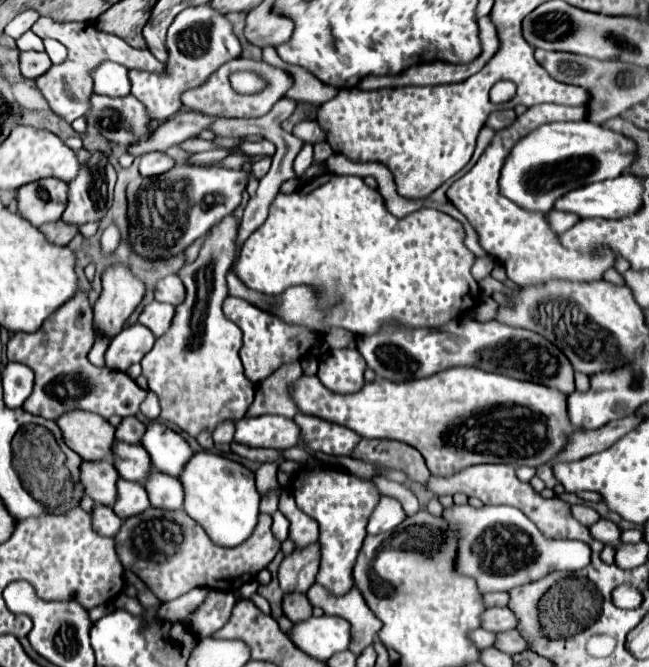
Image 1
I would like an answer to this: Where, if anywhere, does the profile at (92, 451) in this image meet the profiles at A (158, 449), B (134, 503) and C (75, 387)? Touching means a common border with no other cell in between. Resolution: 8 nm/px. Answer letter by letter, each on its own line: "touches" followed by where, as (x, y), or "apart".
A: apart
B: apart
C: touches (85, 411)

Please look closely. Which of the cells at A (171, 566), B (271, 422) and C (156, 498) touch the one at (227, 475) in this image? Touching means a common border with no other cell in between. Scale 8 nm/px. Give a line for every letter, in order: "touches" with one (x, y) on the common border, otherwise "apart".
A: touches (211, 539)
B: apart
C: touches (184, 492)

